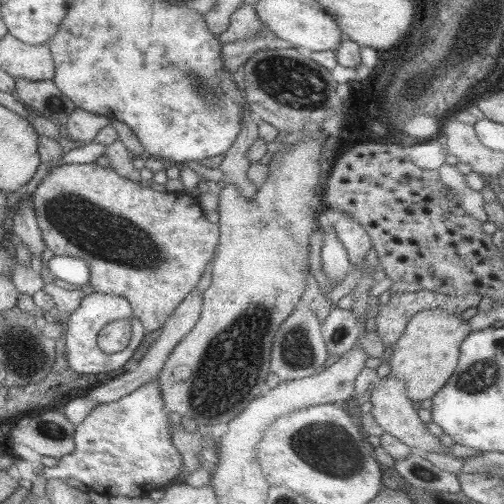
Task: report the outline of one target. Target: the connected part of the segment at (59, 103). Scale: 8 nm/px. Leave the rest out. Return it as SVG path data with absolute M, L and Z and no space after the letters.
M16 79L15 98L30 111L55 122L65 124L76 104L55 86L53 80L26 81Z

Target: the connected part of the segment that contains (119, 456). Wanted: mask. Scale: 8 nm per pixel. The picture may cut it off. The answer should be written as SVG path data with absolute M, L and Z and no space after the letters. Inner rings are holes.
M158 378L140 386L116 402L99 404L75 427L74 452L60 458L55 466L44 466L43 474L48 479L77 478L90 490L102 496L145 497L158 488L172 484L182 468L182 455L170 437L171 419L162 400Z

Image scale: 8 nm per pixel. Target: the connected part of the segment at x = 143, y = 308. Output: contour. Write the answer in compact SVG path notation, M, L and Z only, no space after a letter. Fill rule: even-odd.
M92 162L90 164L62 164L50 169L46 175L38 188L36 188L36 192L34 192L32 204L34 204L37 223L42 231L47 248L52 250L55 255L68 255L86 261L90 267L89 284L92 285L94 291L114 294L128 299L134 317L142 321L147 333L162 328L170 318L171 313L174 312L174 309L200 282L208 262L215 258L214 255L217 253L220 236L219 223L213 223L206 218L206 214L202 211L199 201L195 197L185 194L185 192L156 192L150 187L142 188L140 184L132 182L128 178L123 178L110 166L104 167Z

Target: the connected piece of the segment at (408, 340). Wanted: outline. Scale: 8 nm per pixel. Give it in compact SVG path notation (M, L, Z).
M430 308L414 314L405 332L388 351L391 374L406 384L410 400L431 399L448 382L458 366L461 344L472 331L468 320L463 320L458 314L448 314L442 308Z

